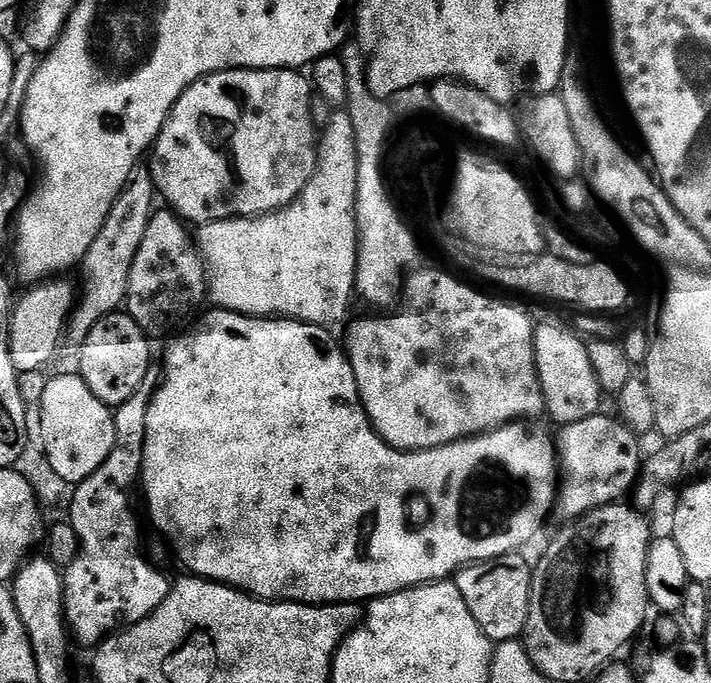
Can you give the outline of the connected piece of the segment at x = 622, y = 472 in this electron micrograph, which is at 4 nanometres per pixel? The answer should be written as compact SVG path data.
M597 414L586 418L582 422L574 422L573 424L563 425L559 429L560 432L557 436L554 436L554 443L556 446L556 458L558 461L558 499L554 505L555 515L561 516L564 522L571 522L573 520L578 520L580 517L585 516L588 512L592 512L596 508L601 508L607 504L614 504L625 499L633 491L634 485L637 482L638 475L641 473L642 465L642 455L639 452L639 435L633 432L623 420L617 418L615 415L604 416L605 414Z

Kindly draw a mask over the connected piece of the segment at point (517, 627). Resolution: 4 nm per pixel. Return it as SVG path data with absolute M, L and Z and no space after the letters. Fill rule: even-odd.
M519 555L502 556L482 564L469 564L454 577L462 602L474 614L474 622L493 640L515 640L523 637L526 618L530 610L532 568L520 561Z

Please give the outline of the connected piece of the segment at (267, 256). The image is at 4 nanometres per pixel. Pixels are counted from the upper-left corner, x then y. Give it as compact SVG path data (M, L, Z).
M336 110L327 117L322 131L318 136L318 151L316 153L316 166L312 170L312 176L308 179L308 185L300 191L295 200L279 208L276 212L265 212L263 216L249 216L234 220L218 220L215 225L209 227L198 240L198 255L202 261L206 273L206 292L213 300L217 309L225 312L236 312L239 316L254 316L257 318L283 318L286 320L300 320L303 324L315 324L324 326L324 323L332 316L332 311L340 304L340 299L353 287L356 280L356 139L354 128L350 122L347 111Z

